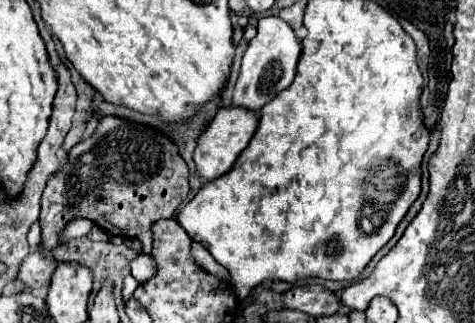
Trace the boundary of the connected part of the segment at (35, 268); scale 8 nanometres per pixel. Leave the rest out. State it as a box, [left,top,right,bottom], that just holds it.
[18,251,58,289]

